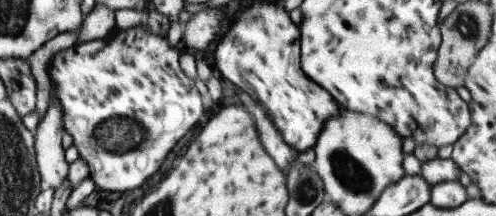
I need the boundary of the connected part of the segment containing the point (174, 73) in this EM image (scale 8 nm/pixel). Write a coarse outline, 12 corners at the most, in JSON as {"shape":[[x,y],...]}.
{"shape":[[141,23],[45,70],[96,189],[156,173],[203,118]]}

